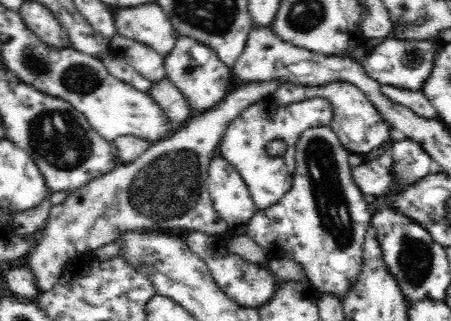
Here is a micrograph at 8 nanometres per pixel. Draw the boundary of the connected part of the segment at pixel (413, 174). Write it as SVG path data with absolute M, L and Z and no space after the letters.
M405 138L396 141L392 147L392 188L386 194L367 201L367 209L372 215L385 208L390 201L396 200L400 193L404 193L435 168L433 160L414 140Z

